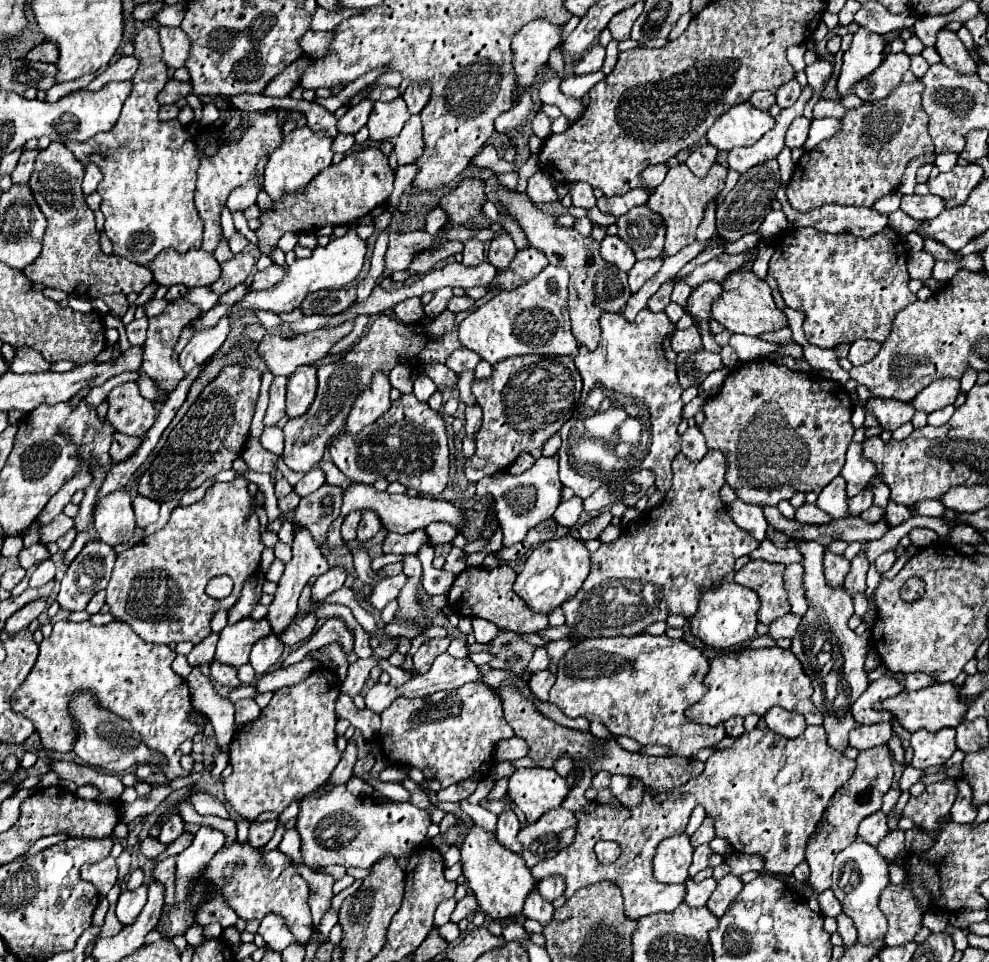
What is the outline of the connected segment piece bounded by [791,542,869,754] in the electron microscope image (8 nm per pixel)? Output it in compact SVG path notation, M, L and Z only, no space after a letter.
M805 542L799 546L799 550L805 558L803 566L809 610L801 620L799 636L793 638L791 650L801 660L805 674L813 682L813 704L823 712L823 728L827 732L829 746L835 752L845 754L845 750L849 748L849 732L857 728L857 722L853 722L851 706L869 686L867 674L863 670L865 656L869 650L869 638L859 638L853 630L849 630L847 622L853 616L853 600L843 588L833 590L823 578L825 546L817 542Z

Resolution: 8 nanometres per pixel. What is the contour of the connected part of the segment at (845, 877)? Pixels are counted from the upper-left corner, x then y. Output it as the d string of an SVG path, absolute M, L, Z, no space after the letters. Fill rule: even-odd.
M859 838L851 842L841 854L835 858L835 868L833 868L833 892L839 898L843 912L855 920L857 926L858 940L860 943L868 945L877 940L885 938L885 930L888 923L885 922L883 912L879 910L879 894L883 888L889 884L889 872L887 872L887 860L883 860L873 846L867 842L861 842Z

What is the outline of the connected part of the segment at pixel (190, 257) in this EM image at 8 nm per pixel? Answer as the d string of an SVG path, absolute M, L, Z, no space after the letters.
M167 248L149 264L149 268L153 270L155 282L161 286L211 286L221 276L221 264L213 254L203 250L189 250L179 254L173 248Z

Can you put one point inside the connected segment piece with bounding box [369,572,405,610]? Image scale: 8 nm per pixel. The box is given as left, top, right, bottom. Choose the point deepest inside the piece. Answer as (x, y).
(388, 589)

